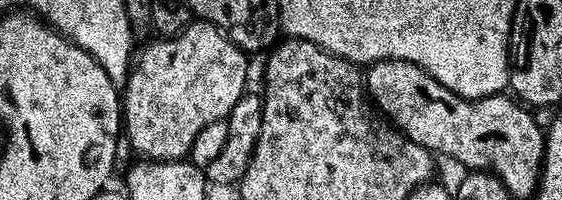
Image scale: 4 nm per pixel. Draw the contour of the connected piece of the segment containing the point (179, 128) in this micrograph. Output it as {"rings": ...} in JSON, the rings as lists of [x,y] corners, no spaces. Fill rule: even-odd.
{"rings":[[[195,19],[179,36],[154,38],[146,49],[137,53],[126,80],[124,95],[121,97],[124,136],[139,153],[148,160],[181,160],[189,157],[196,134],[208,126],[208,122],[225,120],[232,106],[247,91],[247,53],[235,46],[224,32],[207,20]]]}

